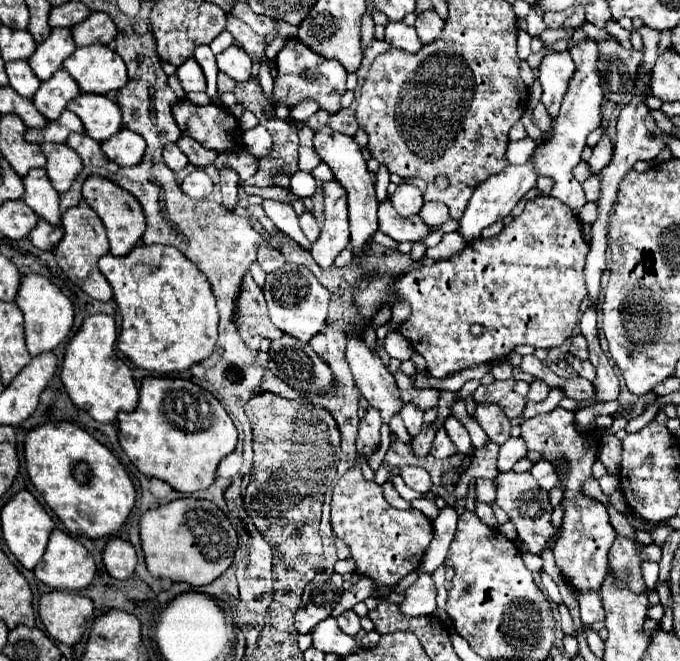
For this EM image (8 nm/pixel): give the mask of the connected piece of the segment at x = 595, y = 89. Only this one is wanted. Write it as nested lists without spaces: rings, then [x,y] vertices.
[[[586,39],[586,41],[578,43],[578,45],[574,45],[570,55],[572,55],[572,59],[576,63],[576,73],[574,73],[574,77],[570,81],[570,89],[568,89],[568,93],[564,97],[560,115],[554,121],[554,133],[546,143],[536,147],[536,151],[532,153],[530,159],[534,163],[538,175],[548,175],[548,177],[552,177],[556,181],[550,195],[560,199],[574,213],[580,213],[582,205],[586,203],[586,197],[584,197],[582,185],[574,179],[572,169],[580,163],[580,155],[582,155],[582,149],[586,147],[588,133],[592,133],[594,129],[600,127],[600,101],[602,101],[604,95],[602,95],[600,77],[598,77],[598,71],[596,71],[596,65],[598,65],[596,41]]]

